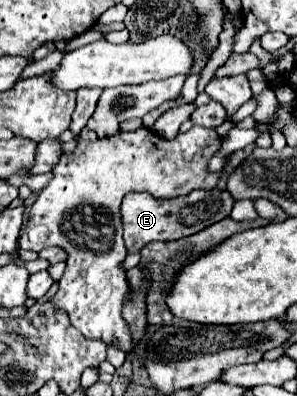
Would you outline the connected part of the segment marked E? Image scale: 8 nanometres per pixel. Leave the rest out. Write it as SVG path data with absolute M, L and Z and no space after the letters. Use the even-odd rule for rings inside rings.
M191 191L189 195L177 199L157 199L149 193L127 193L121 203L123 221L123 241L127 253L139 253L151 241L175 241L193 235L225 217L229 217L233 207L233 197L229 191Z

